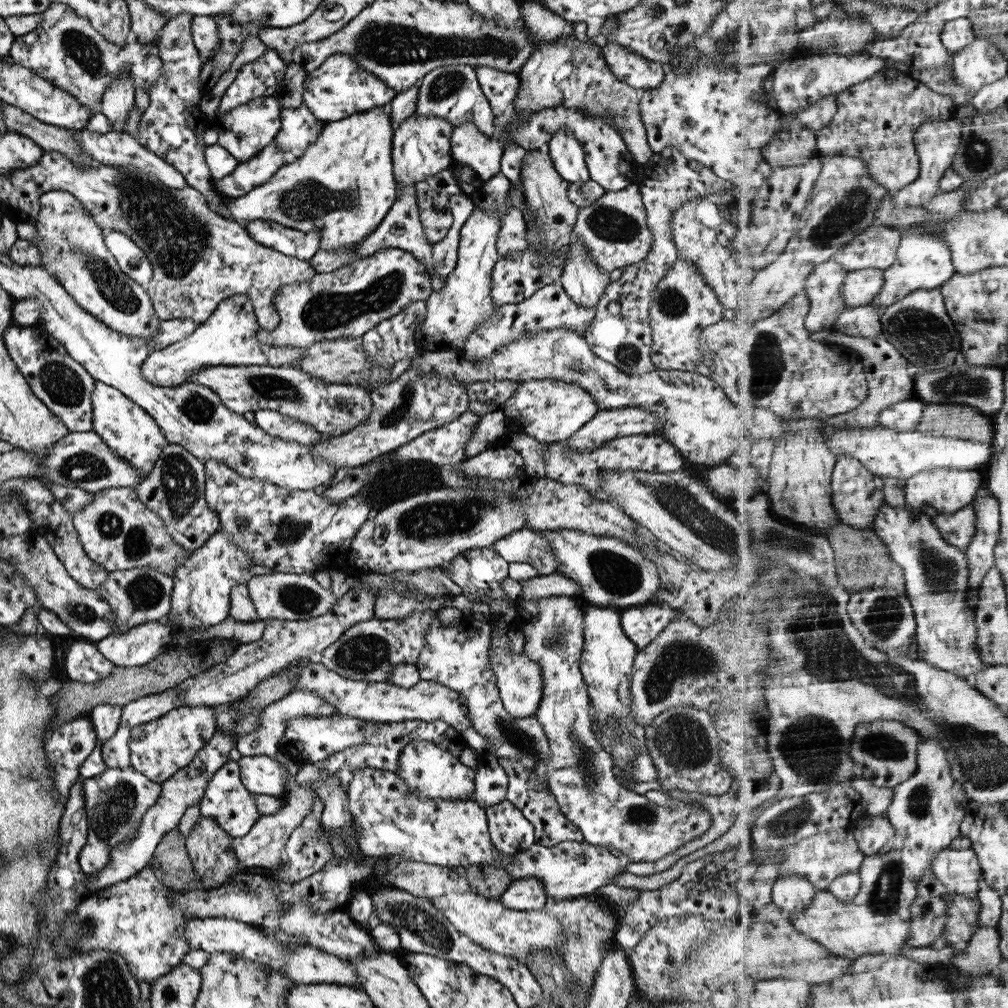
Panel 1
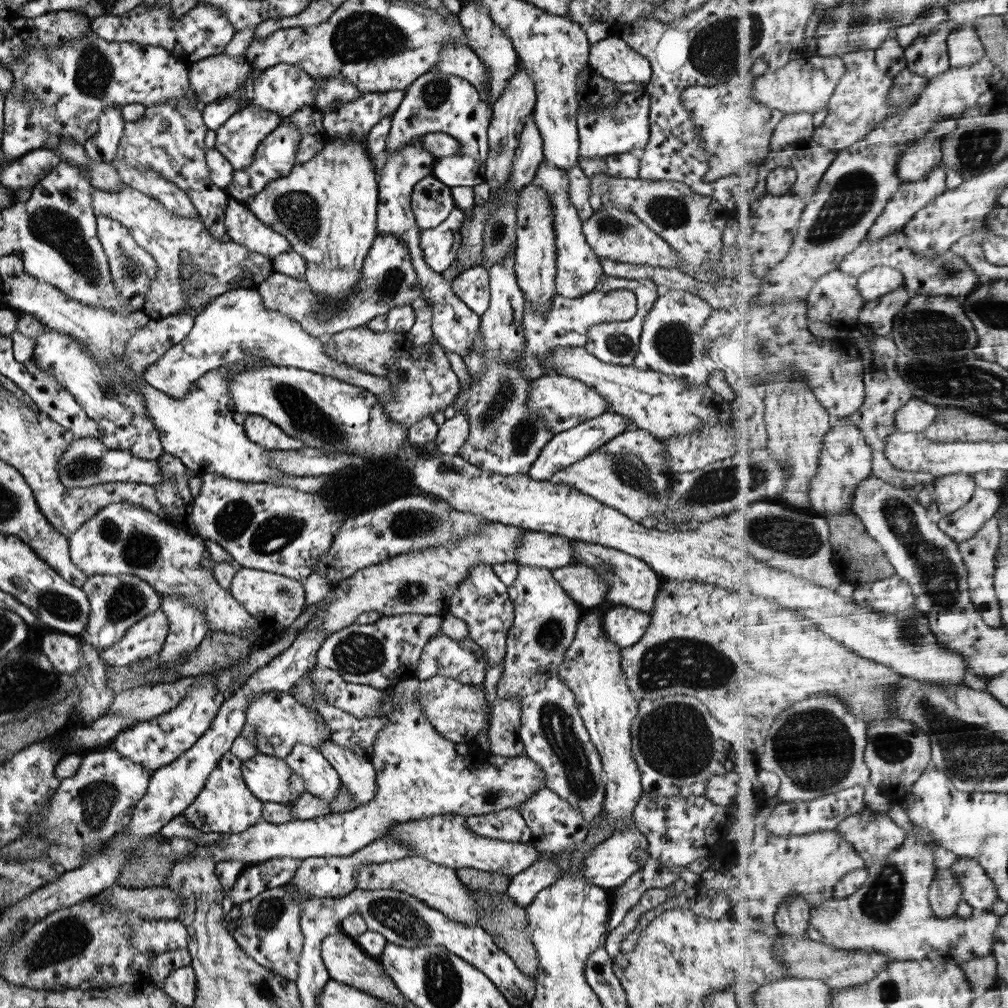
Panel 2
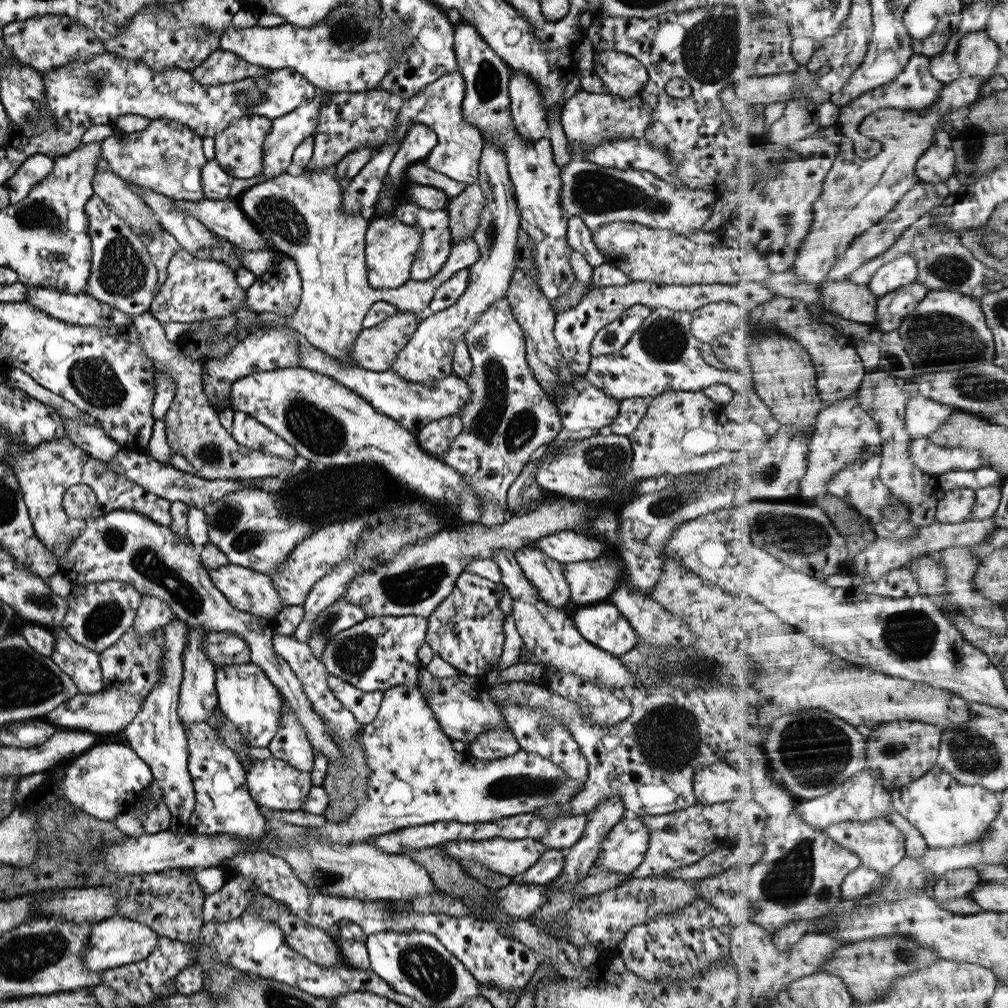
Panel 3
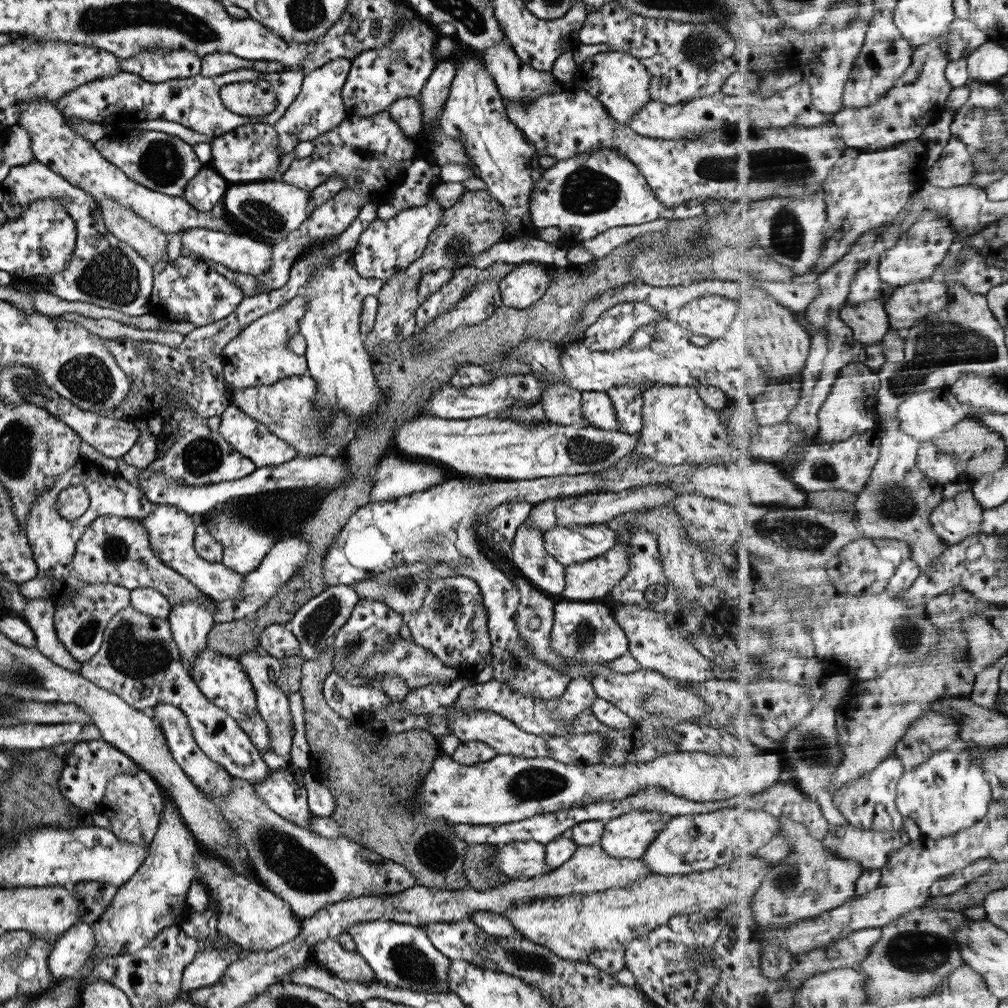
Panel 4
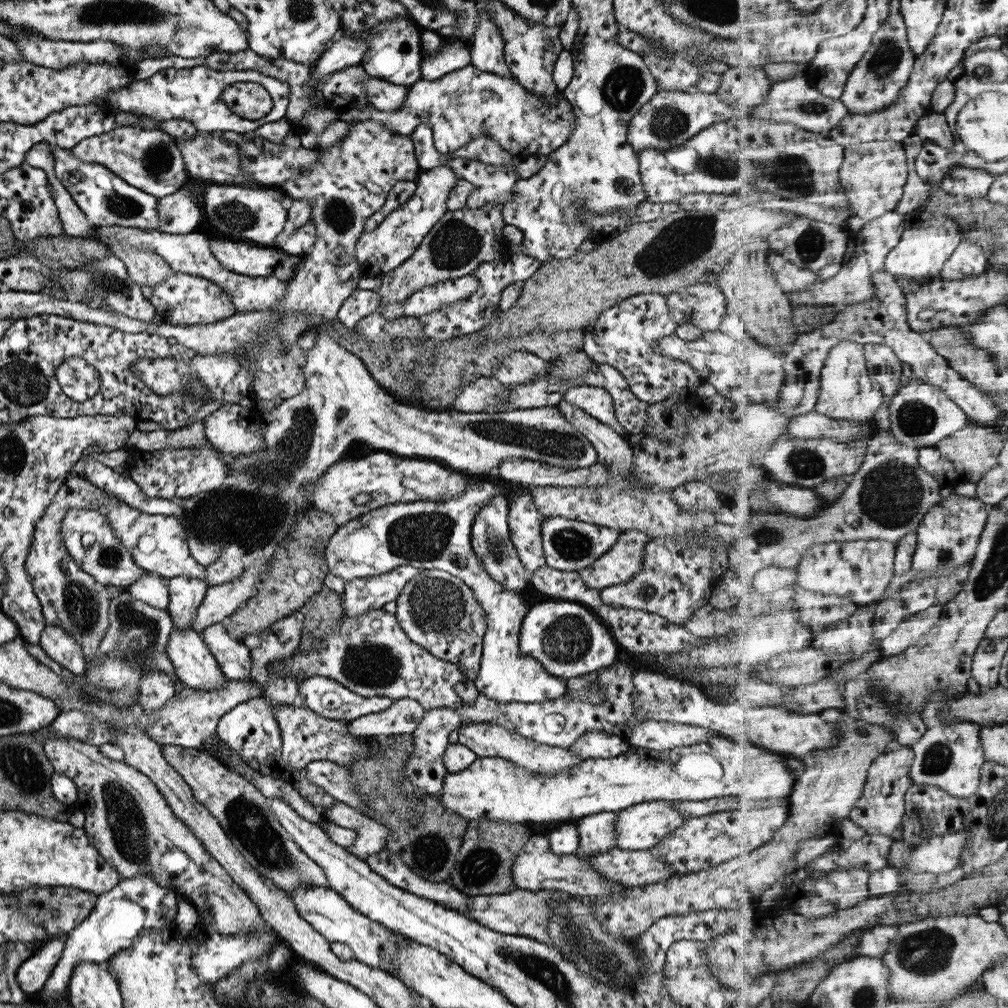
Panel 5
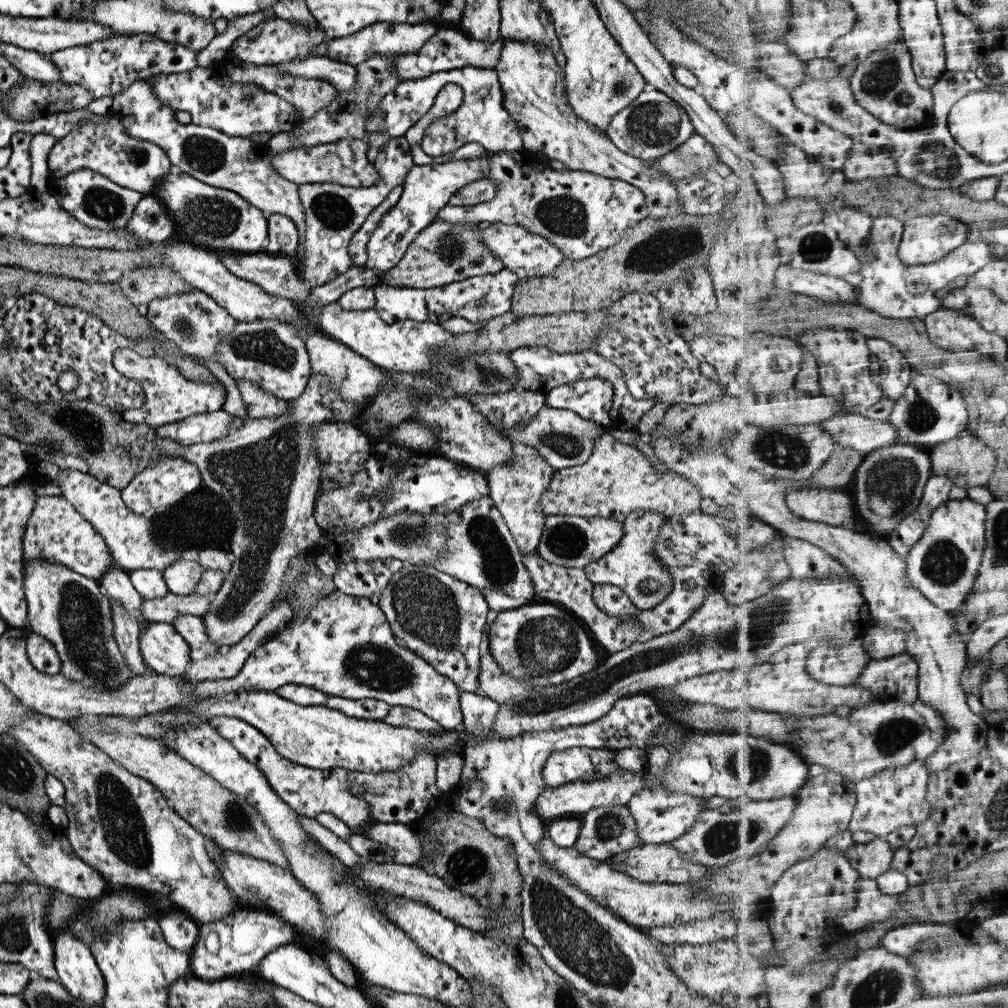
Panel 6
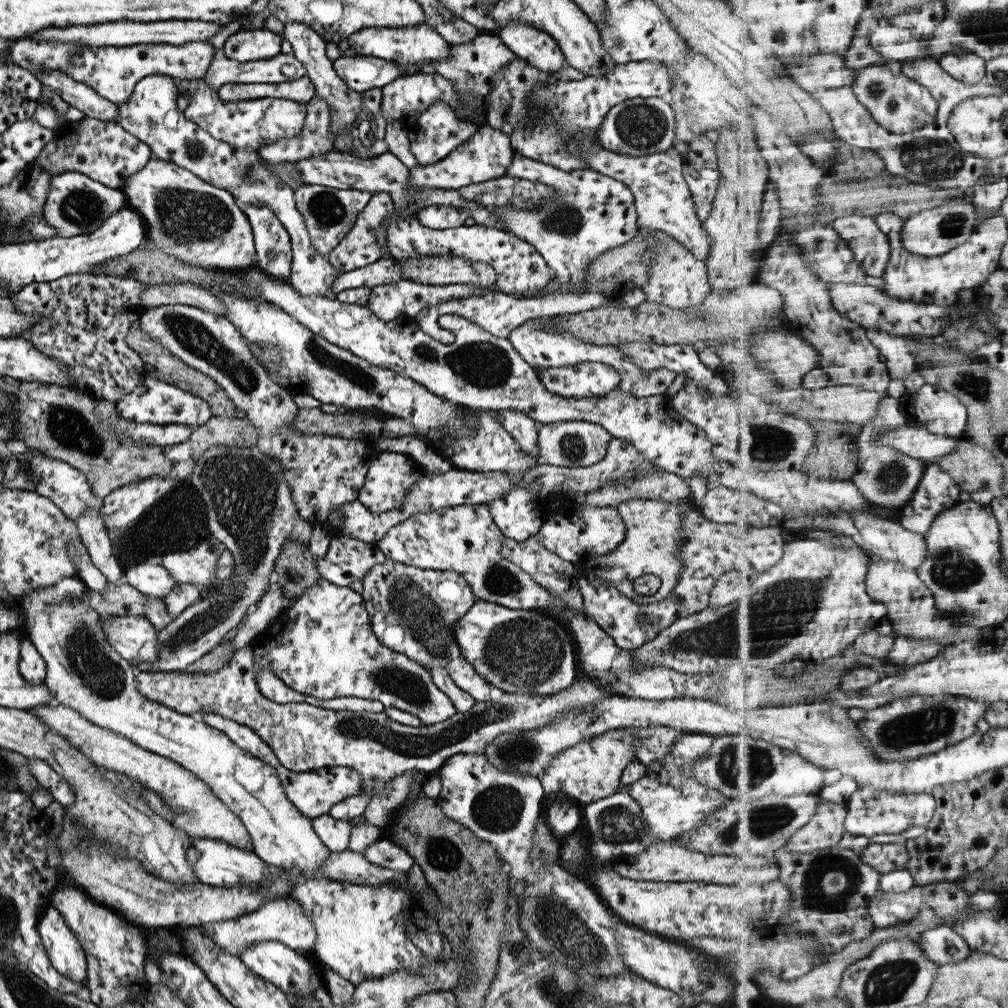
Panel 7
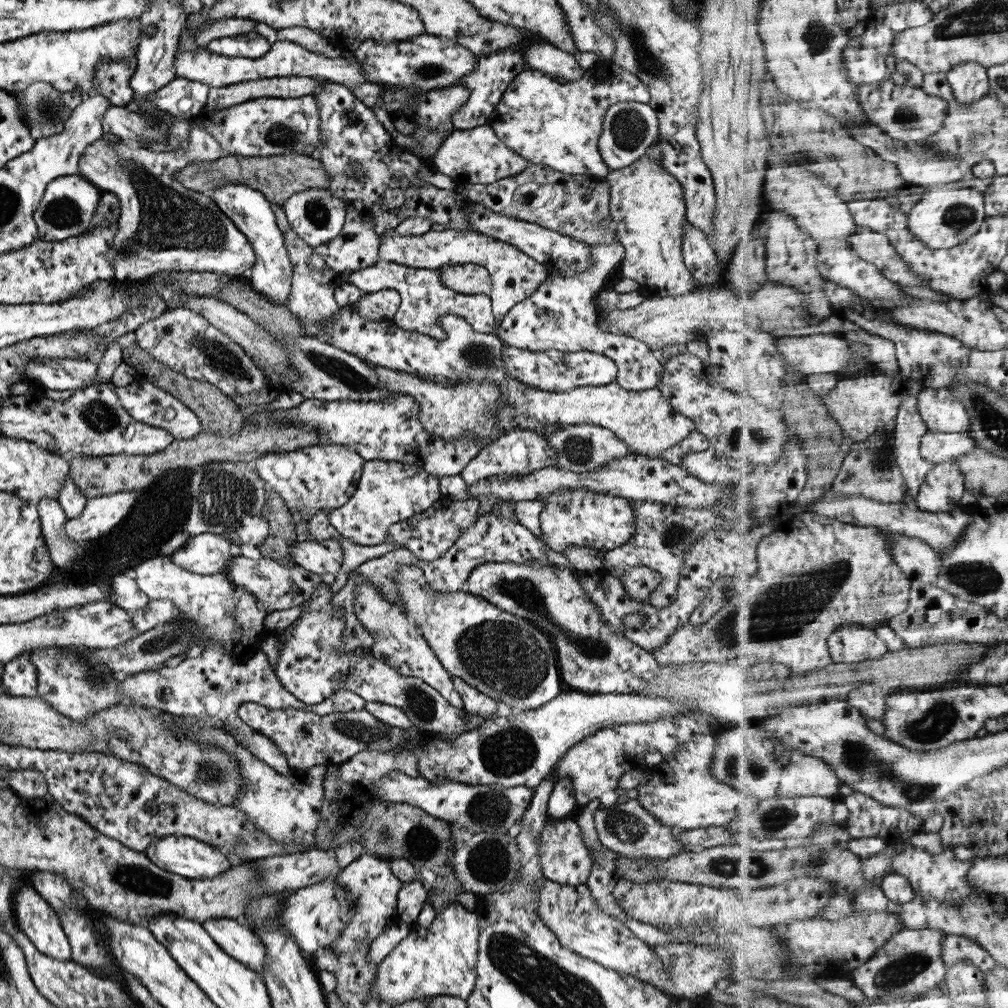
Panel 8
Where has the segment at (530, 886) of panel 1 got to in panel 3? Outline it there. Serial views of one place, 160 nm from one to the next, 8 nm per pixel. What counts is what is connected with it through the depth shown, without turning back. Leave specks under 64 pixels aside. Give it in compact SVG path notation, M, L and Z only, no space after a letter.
M549 849L535 861L523 874L511 878L513 884L533 884L543 886L560 875L564 856L564 849Z

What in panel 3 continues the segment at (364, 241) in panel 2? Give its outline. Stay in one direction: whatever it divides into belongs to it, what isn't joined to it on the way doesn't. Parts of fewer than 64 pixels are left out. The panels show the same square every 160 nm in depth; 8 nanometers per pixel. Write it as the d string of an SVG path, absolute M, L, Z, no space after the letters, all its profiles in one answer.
M327 168L326 171L303 169L297 175L283 172L250 186L238 195L236 200L239 208L255 230L260 232L263 240L295 262L301 282L301 296L300 304L291 318L279 317L273 312L253 316L245 310L239 310L234 318L239 329L249 329L250 326L266 322L286 324L327 357L340 364L350 364L349 349L362 330L362 321L367 310L375 302L387 302L398 308L398 311L411 312L419 316L419 320L423 320L432 314L429 304L435 290L457 270L468 270L480 254L472 237L466 236L457 244L451 245L443 267L433 279L407 280L403 286L391 290L371 289L366 282L363 246L363 235L369 219L359 212L348 214L342 210L340 196L344 188L339 181L334 177L333 168Z

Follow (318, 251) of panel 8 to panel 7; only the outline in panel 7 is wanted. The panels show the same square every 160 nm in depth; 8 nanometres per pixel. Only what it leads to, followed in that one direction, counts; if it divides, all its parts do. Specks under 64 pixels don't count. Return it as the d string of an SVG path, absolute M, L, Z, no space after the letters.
M377 192L369 195L370 199L363 207L363 210L356 214L357 218L349 232L326 256L326 261L337 270L337 273L345 273L349 272L349 270L355 270L355 268L368 266L380 258L380 248L376 241L376 236L384 228L386 218L392 213L394 206L388 192Z

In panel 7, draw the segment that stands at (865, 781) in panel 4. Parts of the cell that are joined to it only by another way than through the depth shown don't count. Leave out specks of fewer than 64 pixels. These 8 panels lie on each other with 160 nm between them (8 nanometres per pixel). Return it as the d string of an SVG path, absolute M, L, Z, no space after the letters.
M875 787L858 788L848 800L849 816L845 822L847 833L855 836L879 836L880 834L899 834L911 827L927 827L933 818L937 801L934 794L897 794Z

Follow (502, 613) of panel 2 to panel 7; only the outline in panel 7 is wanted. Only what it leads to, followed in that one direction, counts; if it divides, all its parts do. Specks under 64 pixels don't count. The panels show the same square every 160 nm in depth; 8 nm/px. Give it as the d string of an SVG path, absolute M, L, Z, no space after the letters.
M386 558L383 563L374 564L356 588L369 617L371 632L381 646L404 654L425 668L443 667L453 684L477 703L489 700L489 685L462 658L452 635L454 622L476 600L458 572L420 569Z

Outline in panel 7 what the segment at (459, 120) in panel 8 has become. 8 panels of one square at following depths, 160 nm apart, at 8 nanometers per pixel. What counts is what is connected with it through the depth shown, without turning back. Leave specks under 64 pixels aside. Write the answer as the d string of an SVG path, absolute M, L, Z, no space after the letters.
M482 33L477 35L473 40L469 42L464 42L463 44L449 44L449 56L443 60L438 60L437 62L428 62L422 66L422 70L417 70L417 73L434 73L449 81L451 83L451 90L455 93L458 101L458 108L466 111L466 118L468 118L468 111L474 110L473 113L485 112L488 108L490 92L492 86L495 83L495 75L497 75L497 70L502 66L505 66L508 62L516 59L516 54L513 54L507 46L501 42L501 39L491 33Z

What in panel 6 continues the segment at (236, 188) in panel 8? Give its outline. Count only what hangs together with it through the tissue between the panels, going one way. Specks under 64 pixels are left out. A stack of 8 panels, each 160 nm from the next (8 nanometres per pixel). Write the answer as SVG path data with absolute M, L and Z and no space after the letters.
M268 214L267 221L267 248L268 254L278 254L292 258L297 246L297 231L295 223L282 214Z

